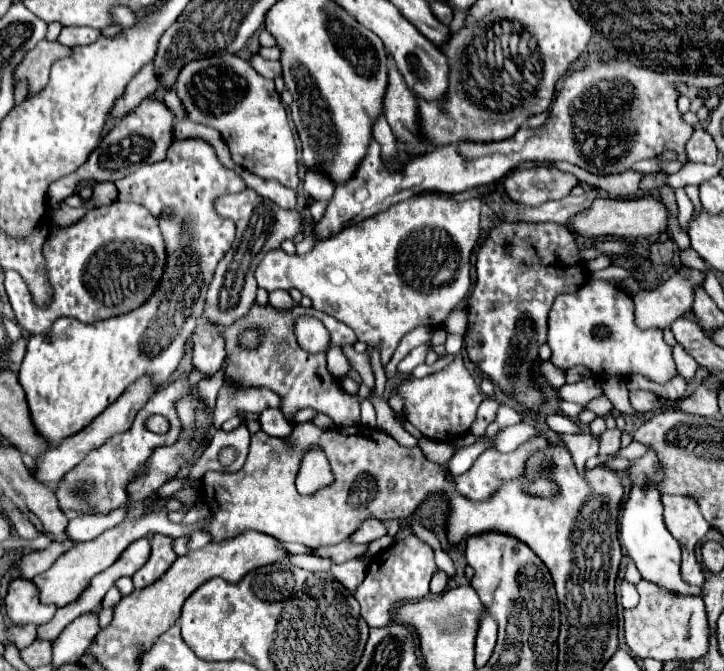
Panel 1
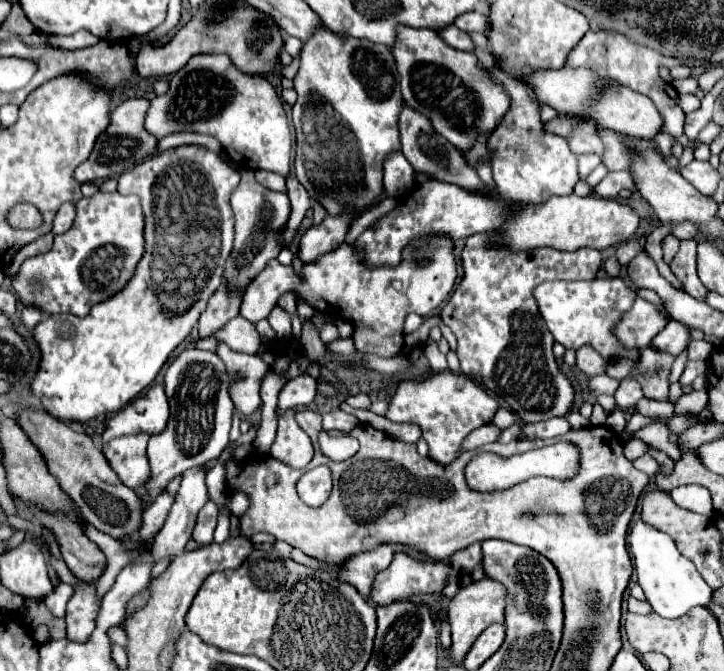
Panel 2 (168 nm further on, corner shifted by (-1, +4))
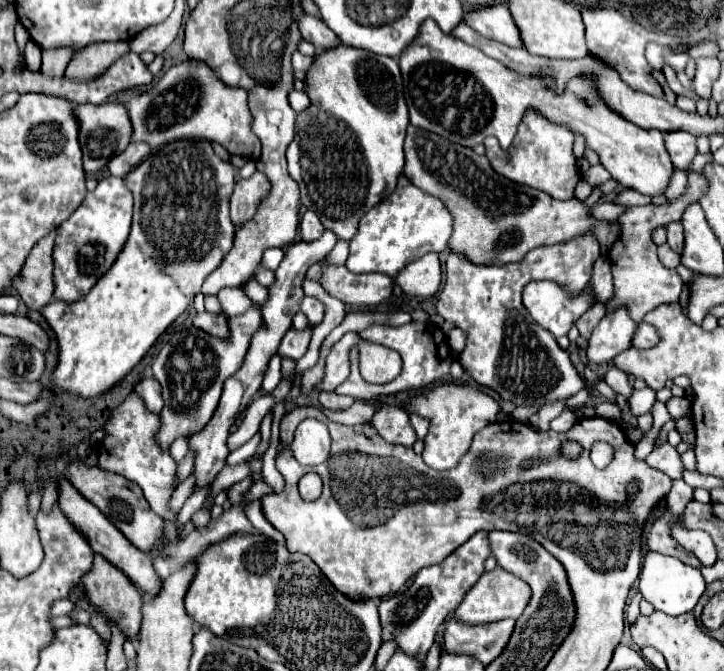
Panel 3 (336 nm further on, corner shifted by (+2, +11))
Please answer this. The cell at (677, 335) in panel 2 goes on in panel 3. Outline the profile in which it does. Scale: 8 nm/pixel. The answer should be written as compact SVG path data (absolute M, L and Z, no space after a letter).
M639 323L639 329L633 337L633 347L647 349L647 347L655 345L655 341L659 341L659 333L655 333L655 327L647 325L647 323Z

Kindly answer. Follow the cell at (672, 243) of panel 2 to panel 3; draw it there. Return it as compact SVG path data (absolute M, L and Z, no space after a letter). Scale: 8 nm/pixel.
M667 243L659 245L659 259L667 269L675 269L679 265L679 261L681 261L681 257Z

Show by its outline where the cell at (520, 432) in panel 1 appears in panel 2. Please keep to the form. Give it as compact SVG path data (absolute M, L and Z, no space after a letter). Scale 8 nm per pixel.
M550 418L550 420L544 420L542 424L528 424L528 428L522 428L518 438L526 438L526 440L532 440L532 438L538 438L538 440L550 440L550 438L556 438L556 436L562 436L570 430L570 422L566 418Z

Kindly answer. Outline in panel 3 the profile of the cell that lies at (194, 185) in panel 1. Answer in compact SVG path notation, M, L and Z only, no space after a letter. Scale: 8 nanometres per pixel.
M189 139L161 147L125 175L125 185L135 197L135 217L119 259L81 301L73 305L51 301L41 309L59 345L57 367L51 375L53 389L81 399L105 395L141 363L159 335L193 305L203 281L219 267L219 261L223 261L227 249L233 245L235 227L229 219L229 197L233 193L235 175L237 169L219 159L209 141Z

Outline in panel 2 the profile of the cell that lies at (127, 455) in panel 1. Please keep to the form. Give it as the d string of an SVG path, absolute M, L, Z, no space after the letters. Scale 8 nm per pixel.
M148 386L140 394L142 396L138 396L134 402L110 416L110 420L106 422L106 430L102 434L104 442L122 434L134 434L140 430L146 434L156 434L162 432L162 428L166 428L170 408L164 388Z

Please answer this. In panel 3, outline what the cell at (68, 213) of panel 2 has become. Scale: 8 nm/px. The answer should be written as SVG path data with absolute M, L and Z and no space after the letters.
M57 229L51 231L35 249L31 249L27 263L23 263L23 273L15 279L15 291L25 301L27 309L41 311L53 299L53 241Z

